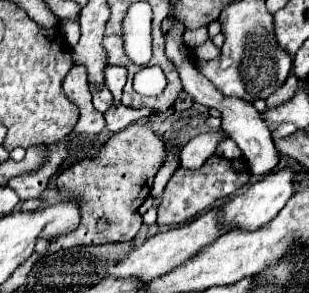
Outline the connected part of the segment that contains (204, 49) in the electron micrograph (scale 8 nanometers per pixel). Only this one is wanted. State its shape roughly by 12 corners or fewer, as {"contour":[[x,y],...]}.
{"contour":[[211,39],[195,49],[197,59],[217,59],[221,51]]}

